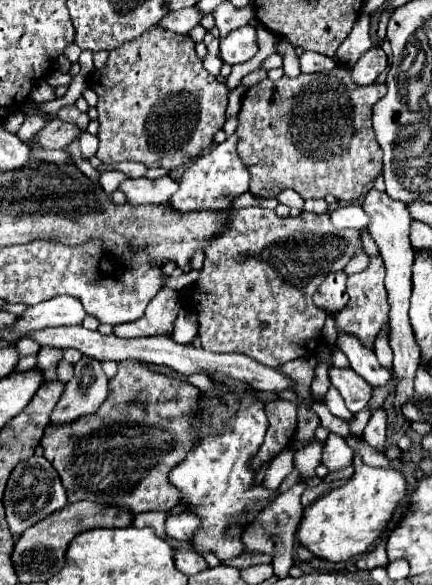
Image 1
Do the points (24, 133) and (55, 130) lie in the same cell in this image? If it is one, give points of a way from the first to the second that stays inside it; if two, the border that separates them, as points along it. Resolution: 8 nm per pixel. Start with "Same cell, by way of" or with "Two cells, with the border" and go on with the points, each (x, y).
Two cells, with the border (26, 142), (32, 140), (33, 136), (50, 121)

